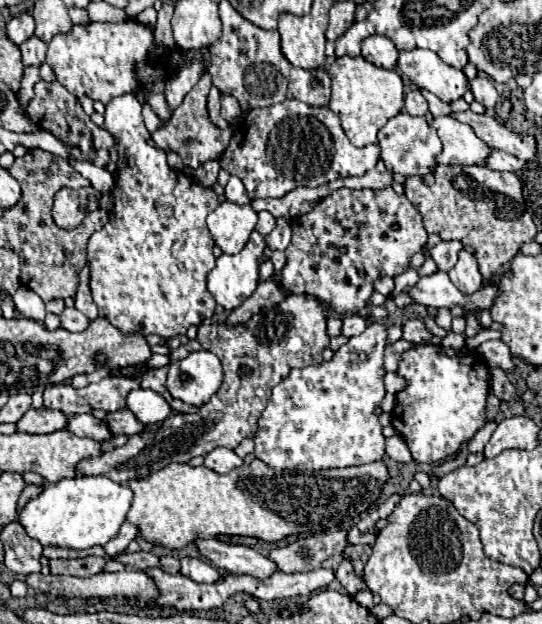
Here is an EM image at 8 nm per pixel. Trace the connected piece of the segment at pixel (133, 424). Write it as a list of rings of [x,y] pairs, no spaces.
[[[123,410],[123,412],[111,412],[107,414],[105,422],[109,424],[113,434],[125,434],[125,436],[133,436],[133,434],[141,434],[145,430],[145,424],[139,422],[131,410]]]

